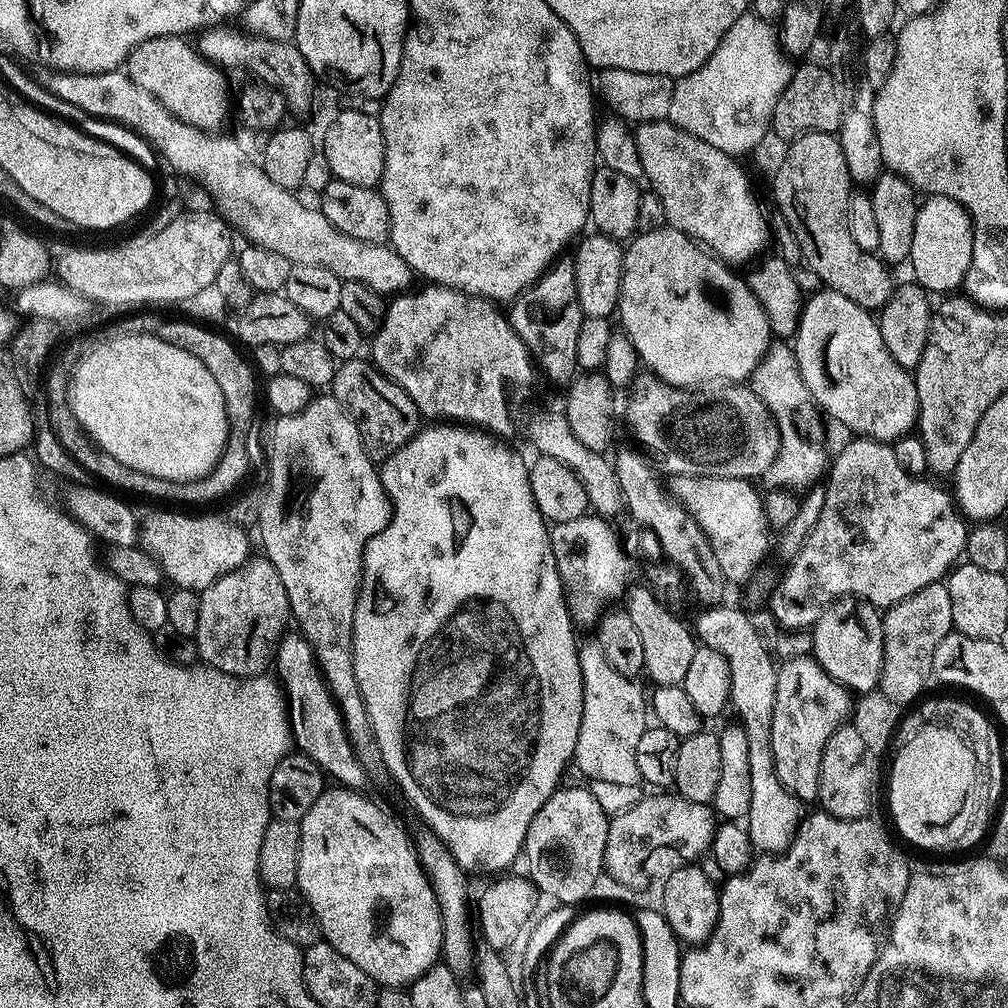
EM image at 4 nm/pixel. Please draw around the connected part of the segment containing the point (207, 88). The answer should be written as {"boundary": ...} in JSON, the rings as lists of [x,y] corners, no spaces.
{"boundary":[[[182,36],[150,38],[128,55],[126,73],[138,87],[152,92],[156,100],[178,119],[200,129],[212,130],[226,108],[225,73],[208,63],[188,42]]]}

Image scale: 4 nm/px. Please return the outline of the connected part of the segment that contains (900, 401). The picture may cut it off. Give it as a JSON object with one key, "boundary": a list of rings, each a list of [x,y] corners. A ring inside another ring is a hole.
{"boundary":[[[831,290],[813,291],[805,299],[804,308],[800,312],[794,351],[799,379],[804,379],[801,380],[803,387],[810,390],[813,401],[825,413],[828,411],[838,423],[845,424],[852,434],[870,440],[895,442],[917,427],[920,407],[915,379],[907,369],[898,366],[890,350],[886,350],[877,317],[869,309],[858,306],[850,302],[850,298]]]}

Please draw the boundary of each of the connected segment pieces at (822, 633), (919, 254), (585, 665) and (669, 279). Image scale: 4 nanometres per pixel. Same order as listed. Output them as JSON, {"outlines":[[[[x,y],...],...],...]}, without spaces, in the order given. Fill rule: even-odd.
{"outlines":[[[[845,596],[829,605],[811,629],[816,663],[852,694],[877,691],[884,665],[884,622],[881,613],[867,600]]],[[[929,195],[919,205],[914,222],[914,242],[910,265],[915,283],[925,292],[952,294],[964,283],[964,276],[972,267],[972,220],[954,198]]],[[[595,636],[581,641],[579,668],[583,680],[583,720],[579,728],[579,742],[574,754],[574,762],[581,767],[589,780],[615,782],[619,785],[639,785],[637,750],[639,739],[648,727],[648,702],[636,682],[614,670]]],[[[665,226],[663,228],[649,228],[641,231],[624,248],[624,273],[622,274],[622,286],[620,287],[620,302],[618,305],[618,317],[622,323],[623,331],[627,332],[632,340],[634,350],[640,356],[640,363],[651,375],[657,377],[671,386],[677,388],[700,388],[703,384],[713,386],[716,384],[739,385],[747,381],[760,367],[762,361],[768,356],[774,344],[772,326],[768,321],[764,308],[754,298],[750,290],[747,279],[743,275],[739,276],[739,271],[733,270],[719,256],[713,254],[709,249],[701,246],[697,241],[691,240],[684,232],[679,232],[676,228]]]]}

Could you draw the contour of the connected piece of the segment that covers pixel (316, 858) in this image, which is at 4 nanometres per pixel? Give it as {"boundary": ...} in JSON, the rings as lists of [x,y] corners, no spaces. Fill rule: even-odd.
{"boundary":[[[343,786],[329,787],[320,795],[318,802],[314,802],[314,806],[310,806],[310,814],[306,814],[300,819],[298,822],[300,826],[300,857],[298,858],[296,888],[304,895],[306,902],[310,902],[314,914],[320,919],[320,931],[323,939],[327,940],[330,946],[334,946],[334,950],[338,950],[338,954],[350,958],[350,962],[354,962],[354,966],[366,970],[366,974],[370,974],[370,978],[378,986],[403,988],[411,986],[419,976],[426,974],[426,970],[430,970],[441,959],[444,950],[444,927],[440,917],[440,907],[438,898],[432,889],[432,883],[428,881],[424,867],[420,865],[420,859],[416,857],[416,849],[409,833],[407,836],[400,829],[399,822],[390,813],[383,812],[374,801],[367,800],[363,796],[364,794],[363,791]]]}

